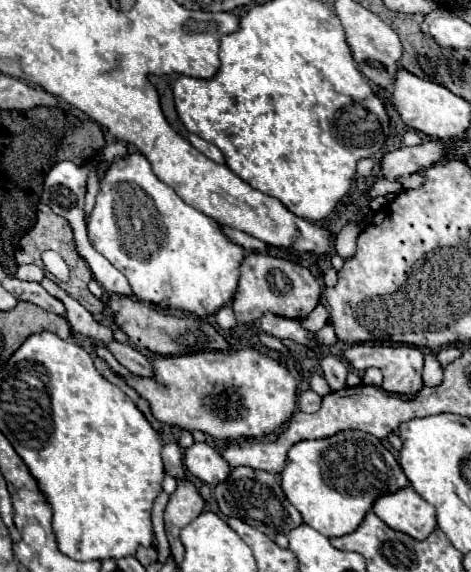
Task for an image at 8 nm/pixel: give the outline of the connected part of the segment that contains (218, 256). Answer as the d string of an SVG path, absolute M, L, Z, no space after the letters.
M142 153L116 159L106 171L88 221L88 239L98 253L126 275L136 299L140 301L190 311L198 317L210 317L230 303L236 293L244 247L232 243L212 217L184 203L172 187L162 183Z

